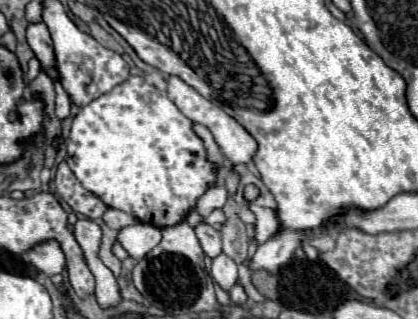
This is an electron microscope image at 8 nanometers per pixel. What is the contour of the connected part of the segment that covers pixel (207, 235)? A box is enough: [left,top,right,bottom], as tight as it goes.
[194,223,222,257]

